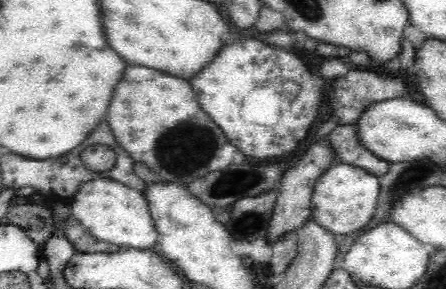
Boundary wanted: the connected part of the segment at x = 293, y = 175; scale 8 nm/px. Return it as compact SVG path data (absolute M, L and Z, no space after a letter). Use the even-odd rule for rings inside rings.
M317 141L313 144L293 169L290 169L281 180L281 187L277 189L277 197L273 201L273 209L271 217L268 221L268 229L266 230L265 241L273 245L277 245L279 241L283 241L284 237L291 232L300 231L304 225L310 221L309 219L309 193L313 189L313 183L317 181L317 177L321 177L329 166L334 164L334 159L329 155L329 148L325 147L325 141Z

